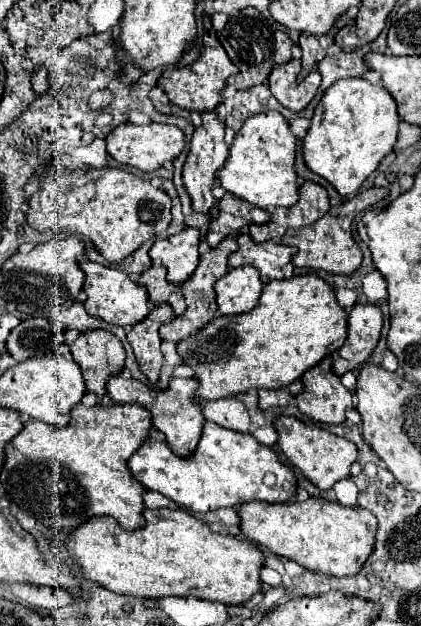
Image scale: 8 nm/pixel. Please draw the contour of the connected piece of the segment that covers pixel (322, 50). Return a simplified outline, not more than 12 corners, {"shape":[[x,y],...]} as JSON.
{"shape":[[300,36],[304,78],[326,56],[328,36]]}

